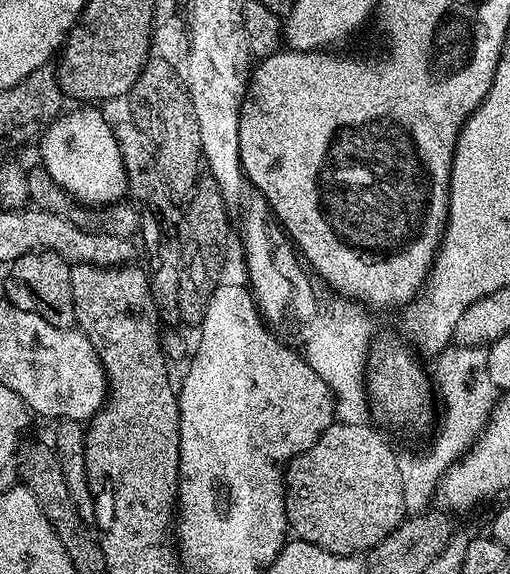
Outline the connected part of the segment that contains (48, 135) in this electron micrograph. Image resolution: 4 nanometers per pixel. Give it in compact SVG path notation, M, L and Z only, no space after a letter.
M72 108L76 109L57 117L39 138L40 157L49 179L57 185L57 190L68 193L83 205L108 206L123 202L128 193L128 180L115 128L96 110L99 108Z

